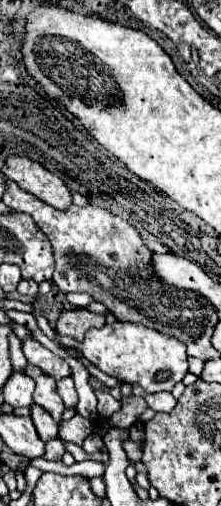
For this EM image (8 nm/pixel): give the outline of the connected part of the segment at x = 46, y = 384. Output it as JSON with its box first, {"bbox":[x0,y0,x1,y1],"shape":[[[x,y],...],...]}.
{"bbox":[23,364,65,422],"shape":[[[27,364],[25,370],[23,370],[27,376],[31,376],[37,384],[35,388],[35,394],[33,394],[33,400],[35,404],[39,404],[41,408],[49,410],[49,414],[53,414],[53,418],[57,422],[61,422],[61,414],[65,410],[59,394],[57,394],[57,386],[55,386],[55,380],[49,378],[45,372],[41,372],[37,366],[33,364]]]}

